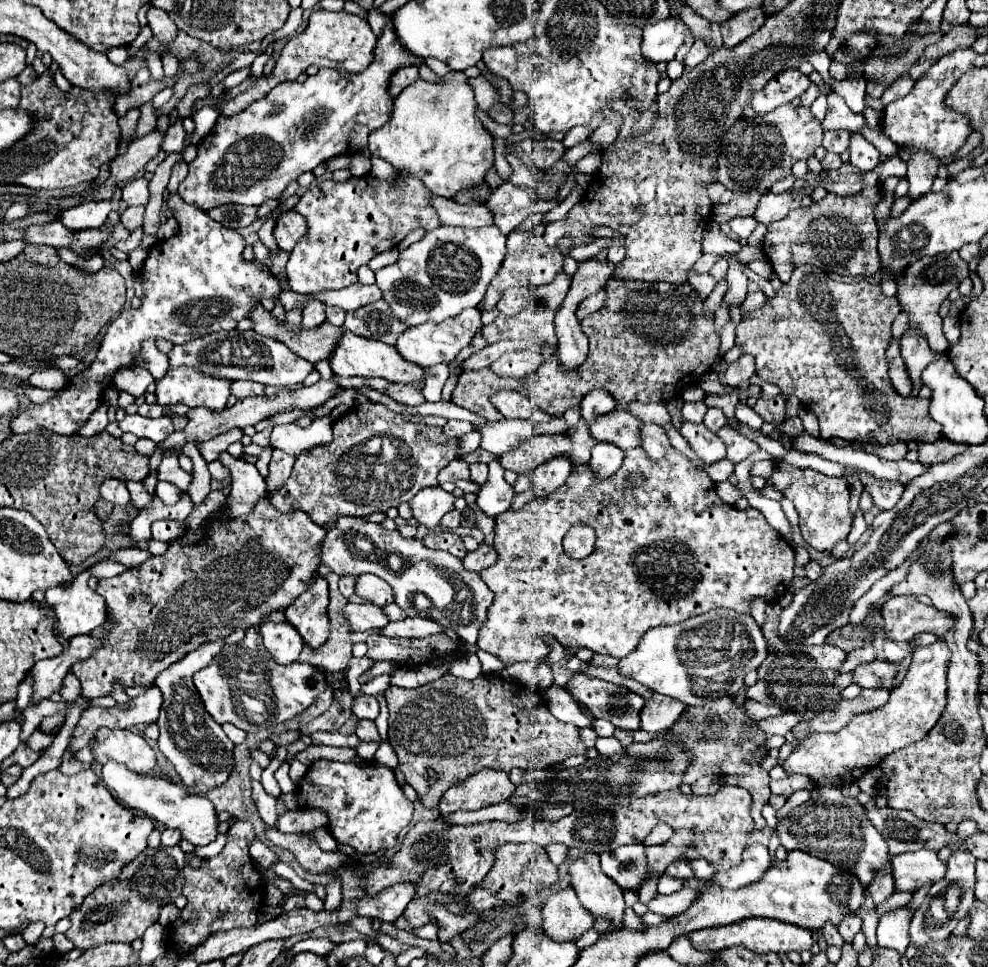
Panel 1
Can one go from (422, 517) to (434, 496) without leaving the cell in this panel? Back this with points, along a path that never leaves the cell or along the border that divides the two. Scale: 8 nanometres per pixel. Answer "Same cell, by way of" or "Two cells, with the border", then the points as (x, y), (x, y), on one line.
Same cell, by way of (426, 512)

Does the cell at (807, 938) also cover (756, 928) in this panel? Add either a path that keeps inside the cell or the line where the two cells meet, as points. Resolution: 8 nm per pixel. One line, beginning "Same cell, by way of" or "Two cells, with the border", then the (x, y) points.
Same cell, by way of (782, 934)

